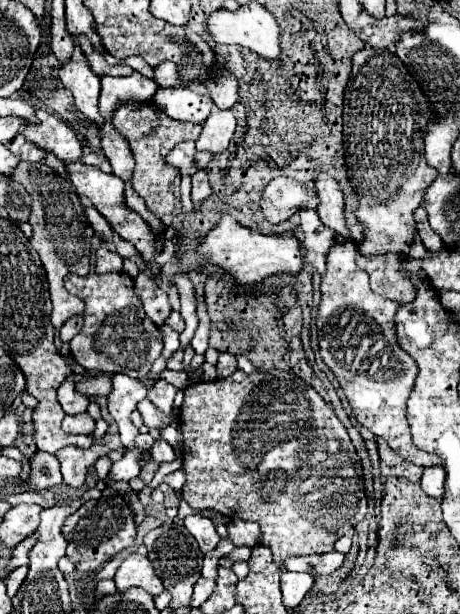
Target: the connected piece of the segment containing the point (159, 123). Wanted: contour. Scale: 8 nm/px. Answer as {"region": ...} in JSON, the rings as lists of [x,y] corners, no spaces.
{"region":[[[125,102],[115,108],[113,126],[125,140],[129,142],[131,154],[135,158],[135,172],[133,172],[133,188],[145,200],[147,208],[163,218],[173,212],[173,180],[179,176],[179,170],[165,162],[169,150],[189,138],[199,138],[201,124],[181,122],[169,118],[163,110],[159,110],[153,102]]]}

